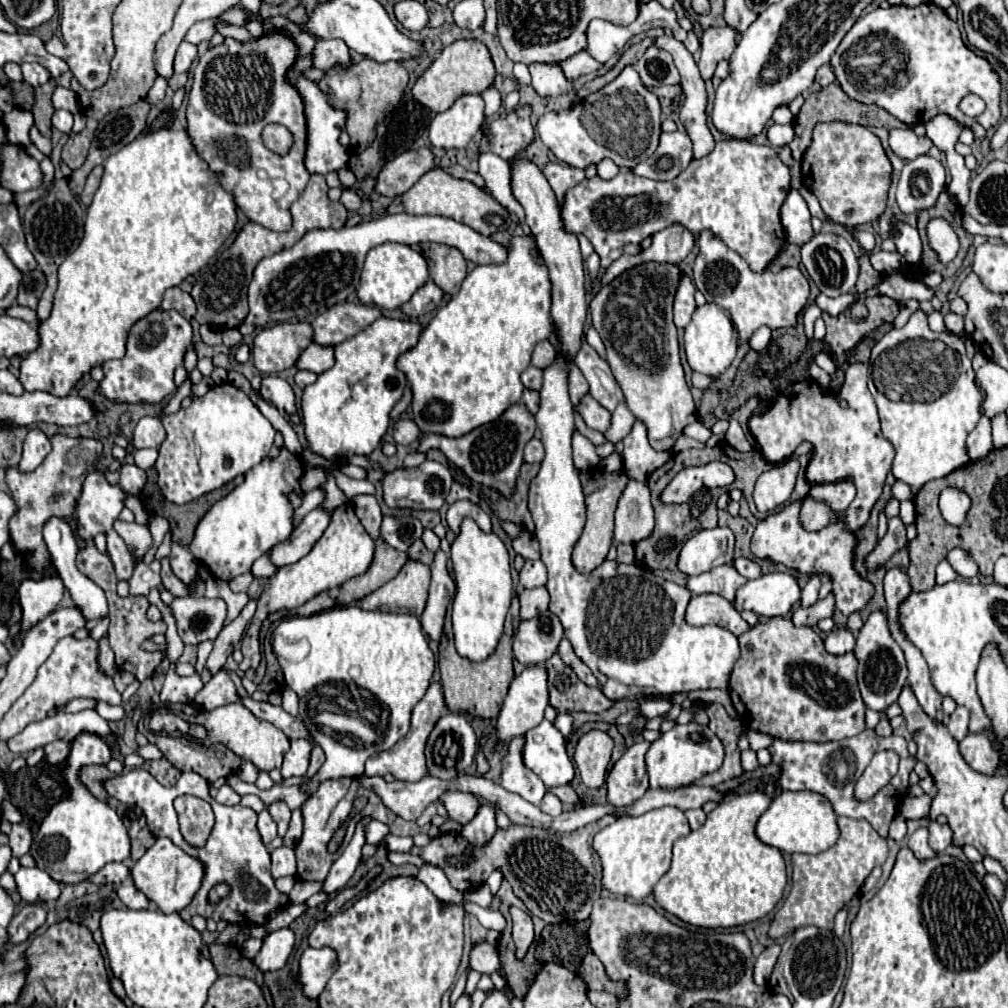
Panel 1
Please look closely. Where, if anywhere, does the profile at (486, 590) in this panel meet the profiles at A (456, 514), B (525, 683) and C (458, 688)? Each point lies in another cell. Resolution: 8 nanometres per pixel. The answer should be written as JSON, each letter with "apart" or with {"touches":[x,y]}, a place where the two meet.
{"A":{"touches":[475,523]},"B":"apart","C":{"touches":[496,645]}}

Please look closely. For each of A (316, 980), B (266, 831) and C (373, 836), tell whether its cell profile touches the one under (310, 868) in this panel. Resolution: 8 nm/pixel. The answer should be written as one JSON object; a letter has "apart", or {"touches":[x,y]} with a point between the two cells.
{"A":"apart","B":"apart","C":"apart"}

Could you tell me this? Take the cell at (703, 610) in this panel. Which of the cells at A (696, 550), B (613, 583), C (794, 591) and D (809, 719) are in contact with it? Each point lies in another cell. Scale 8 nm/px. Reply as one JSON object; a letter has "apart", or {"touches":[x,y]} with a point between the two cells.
{"A":"apart","B":{"touches":[706,624]},"C":{"touches":[734,607]},"D":{"touches":[745,632]}}

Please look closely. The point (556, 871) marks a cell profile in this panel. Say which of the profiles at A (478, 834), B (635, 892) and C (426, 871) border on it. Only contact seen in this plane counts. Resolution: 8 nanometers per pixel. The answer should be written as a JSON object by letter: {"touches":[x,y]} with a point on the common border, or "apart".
{"A":{"touches":[478,845]},"B":{"touches":[597,855]},"C":{"touches":[445,875]}}

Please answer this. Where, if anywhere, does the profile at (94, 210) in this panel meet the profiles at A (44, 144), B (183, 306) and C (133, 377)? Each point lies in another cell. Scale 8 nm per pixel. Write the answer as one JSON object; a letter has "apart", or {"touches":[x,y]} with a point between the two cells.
{"A":"apart","B":{"touches":[164,293]},"C":{"touches":[127,334]}}

